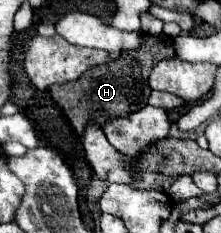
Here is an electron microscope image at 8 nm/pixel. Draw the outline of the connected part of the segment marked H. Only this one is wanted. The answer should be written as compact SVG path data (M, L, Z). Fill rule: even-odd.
M150 36L138 50L126 50L120 54L118 60L94 66L96 70L86 70L76 82L72 84L62 84L62 86L52 86L50 96L52 100L64 110L68 120L72 122L74 130L82 136L82 132L90 126L96 124L98 128L104 128L106 122L114 118L122 118L126 114L132 114L140 110L142 106L148 104L150 96L150 86L148 86L148 76L156 62L172 58L174 56L174 46L170 44L168 36Z

